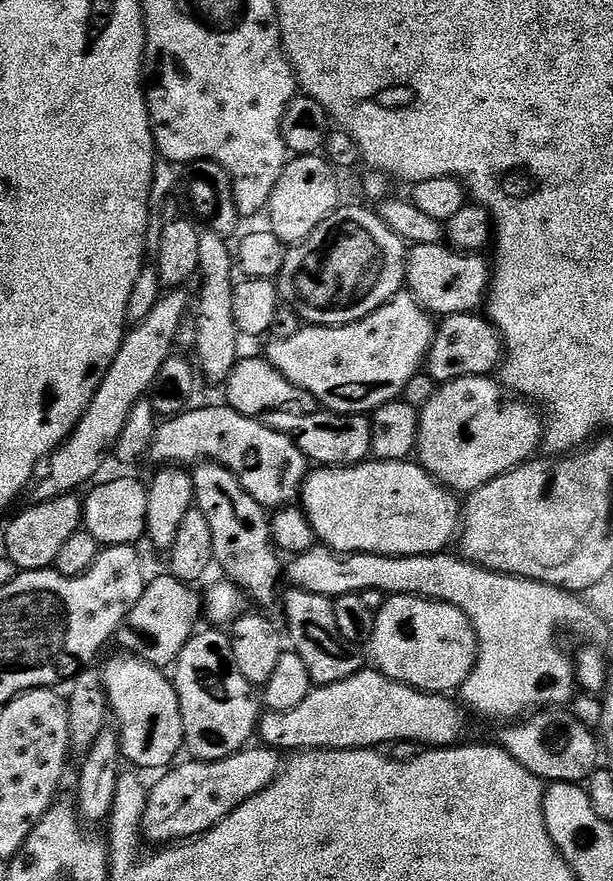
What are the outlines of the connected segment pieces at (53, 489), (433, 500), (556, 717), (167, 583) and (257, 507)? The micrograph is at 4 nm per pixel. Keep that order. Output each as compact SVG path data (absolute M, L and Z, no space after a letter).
M184 290L165 291L154 310L150 310L150 314L146 314L141 324L135 325L125 335L118 350L118 358L114 358L86 414L82 414L78 426L68 435L68 439L48 457L43 469L44 480L35 481L37 501L53 500L75 493L80 490L76 488L82 487L83 484L91 485L97 479L95 476L99 474L100 467L110 460L118 438L122 438L122 426L126 426L130 410L139 400L145 399L151 393L154 378L158 378L158 370L162 370L162 362L166 362L168 357L173 355L178 326L182 318L190 312L186 293Z
M382 460L373 463L365 462L362 464L353 464L351 468L326 468L317 467L309 471L307 478L304 480L304 486L300 490L299 503L302 505L304 517L310 522L314 530L317 541L323 547L331 548L337 554L347 554L350 552L369 552L379 556L438 556L445 551L444 548L448 543L457 539L458 533L462 527L462 504L449 489L445 488L440 481L433 478L426 469L420 467L419 463L409 462L408 460Z
M545 710L531 718L512 722L498 739L499 747L506 749L530 774L545 782L580 784L596 768L596 740L593 729L582 726L571 711Z
M170 574L163 575L145 583L142 598L138 598L134 610L126 614L118 641L124 647L121 649L139 654L156 668L168 670L175 665L186 642L190 642L198 631L196 623L202 620L202 596L199 591L195 592L197 589L193 585L175 580Z
M201 462L191 469L196 495L195 507L206 514L206 522L210 522L210 534L214 537L215 567L225 572L227 579L240 589L249 601L257 600L260 604L277 603L282 584L281 553L272 542L272 526L266 509L220 464Z

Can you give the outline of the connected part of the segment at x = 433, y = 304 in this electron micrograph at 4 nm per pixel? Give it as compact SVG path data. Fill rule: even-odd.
M443 243L434 246L413 244L408 248L408 261L404 283L407 291L424 307L424 311L436 318L475 313L485 303L492 283L492 268L480 254L453 252Z

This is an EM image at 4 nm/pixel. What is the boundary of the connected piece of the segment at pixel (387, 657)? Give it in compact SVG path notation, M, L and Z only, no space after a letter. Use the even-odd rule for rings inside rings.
M388 596L382 610L376 613L374 634L370 641L375 667L390 680L408 684L420 692L452 694L470 678L476 665L476 635L474 626L458 606L441 600L427 600L425 596Z

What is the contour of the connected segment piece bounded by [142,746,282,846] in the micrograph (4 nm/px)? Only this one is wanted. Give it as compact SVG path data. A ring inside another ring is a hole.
M246 746L241 752L235 752L225 760L198 760L189 759L189 764L177 763L169 767L163 773L164 776L148 792L148 801L144 806L144 819L142 821L142 836L152 846L172 846L177 842L187 842L197 836L203 836L205 832L226 819L242 802L254 798L262 790L266 790L277 776L280 775L282 767L281 753L275 748L259 746L252 748Z

